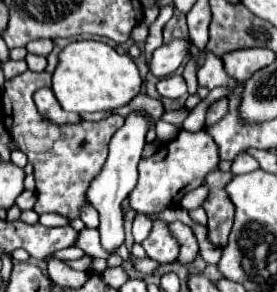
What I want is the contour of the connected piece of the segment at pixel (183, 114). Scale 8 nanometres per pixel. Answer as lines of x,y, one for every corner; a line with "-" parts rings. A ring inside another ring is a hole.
180,108
179,110
175,111
166,111
160,119
162,121
171,123
173,125
182,124
186,117
189,115
190,111

